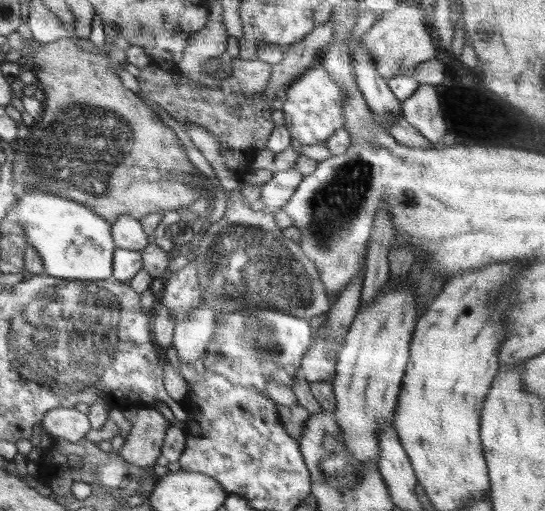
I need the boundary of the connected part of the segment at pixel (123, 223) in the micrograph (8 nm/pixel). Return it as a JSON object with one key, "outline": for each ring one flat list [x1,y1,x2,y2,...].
{"outline":[[129,215,120,216,112,224,112,238,115,248,143,250,148,245,148,234,139,220]]}

